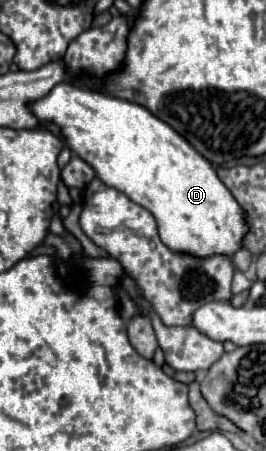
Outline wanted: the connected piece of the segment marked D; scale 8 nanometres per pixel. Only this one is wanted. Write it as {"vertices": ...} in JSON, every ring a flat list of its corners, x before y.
{"vertices":[[63,81,43,99,31,103,31,109,39,121,53,121,61,127,67,147,87,161,105,185,123,191,131,201,155,215,159,237,167,243,167,247,171,247,171,251,187,251,189,255,203,255,203,259,207,259,207,255,233,257,243,247,243,235,247,235,247,215,243,215,243,209,235,203,235,197,227,191,215,167,175,129,151,115,145,107]]}

